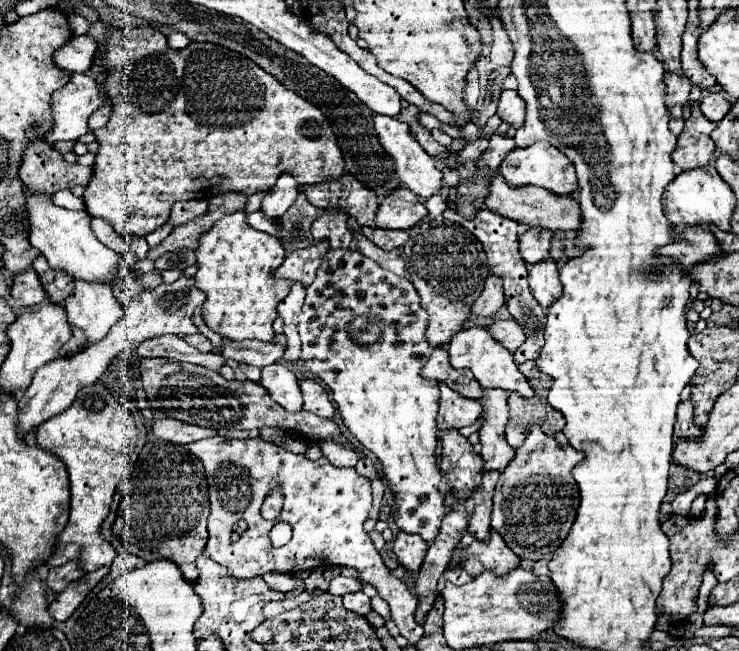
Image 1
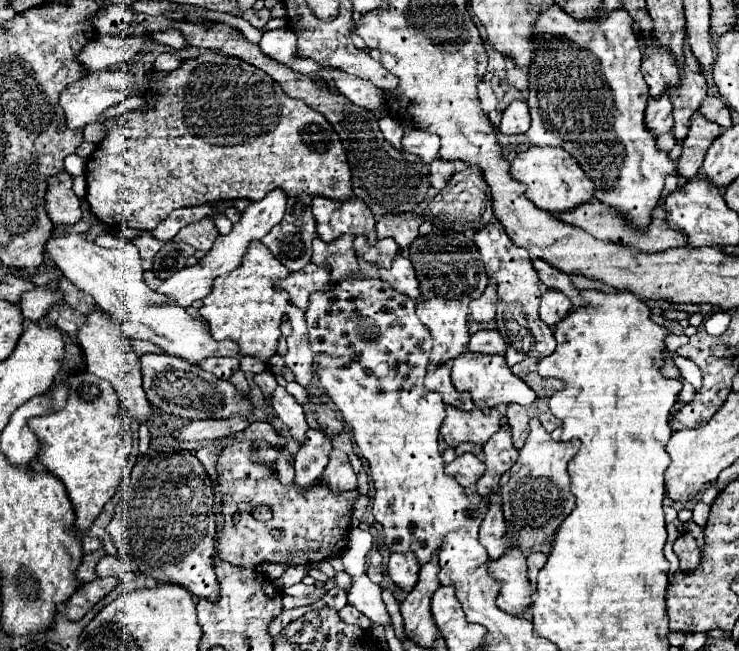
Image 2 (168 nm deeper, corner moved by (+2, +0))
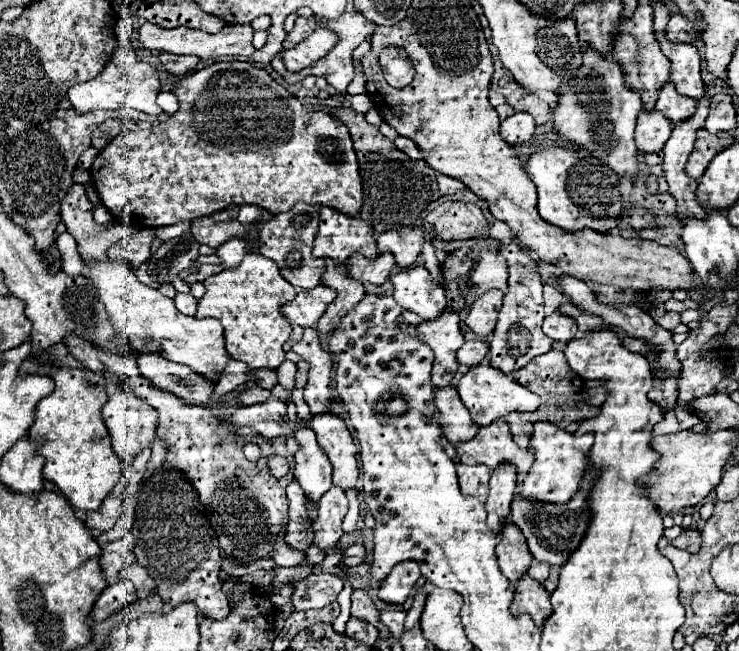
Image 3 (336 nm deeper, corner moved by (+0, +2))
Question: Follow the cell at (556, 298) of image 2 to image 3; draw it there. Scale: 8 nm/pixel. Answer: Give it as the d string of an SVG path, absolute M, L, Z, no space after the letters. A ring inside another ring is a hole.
M560 312L546 316L542 330L548 338L552 338L554 342L562 342L562 344L568 344L570 340L578 338L578 326L574 324L574 320L562 316Z

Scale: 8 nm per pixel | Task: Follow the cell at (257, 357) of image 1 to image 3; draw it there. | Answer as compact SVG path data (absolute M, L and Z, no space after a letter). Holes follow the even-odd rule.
M106 260L90 264L88 278L94 280L100 300L110 312L116 328L130 338L132 346L140 354L160 354L162 358L190 366L196 374L216 380L229 360L225 348L224 328L216 318L190 318L176 310L174 302L146 284L130 272L122 260Z

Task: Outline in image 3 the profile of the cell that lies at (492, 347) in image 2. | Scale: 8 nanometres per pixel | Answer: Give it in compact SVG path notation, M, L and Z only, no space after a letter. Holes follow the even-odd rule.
M472 340L472 342L464 342L464 346L456 352L456 360L462 364L462 366L476 366L480 364L488 354L488 342L484 340Z

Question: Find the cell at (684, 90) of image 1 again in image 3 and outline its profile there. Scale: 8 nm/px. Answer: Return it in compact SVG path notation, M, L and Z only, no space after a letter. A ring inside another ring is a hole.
M640 112L638 114L638 122L636 122L636 148L642 154L650 154L650 152L660 152L666 144L666 140L672 134L672 126L670 122L654 112Z

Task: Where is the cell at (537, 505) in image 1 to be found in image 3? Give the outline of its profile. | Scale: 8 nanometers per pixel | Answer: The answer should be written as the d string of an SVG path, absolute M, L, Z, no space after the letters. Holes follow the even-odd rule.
M536 422L534 434L530 438L530 450L534 452L536 462L522 482L524 496L538 496L538 500L566 504L566 500L570 500L578 492L580 480L588 468L589 451L593 444L592 433L576 437L552 422Z

